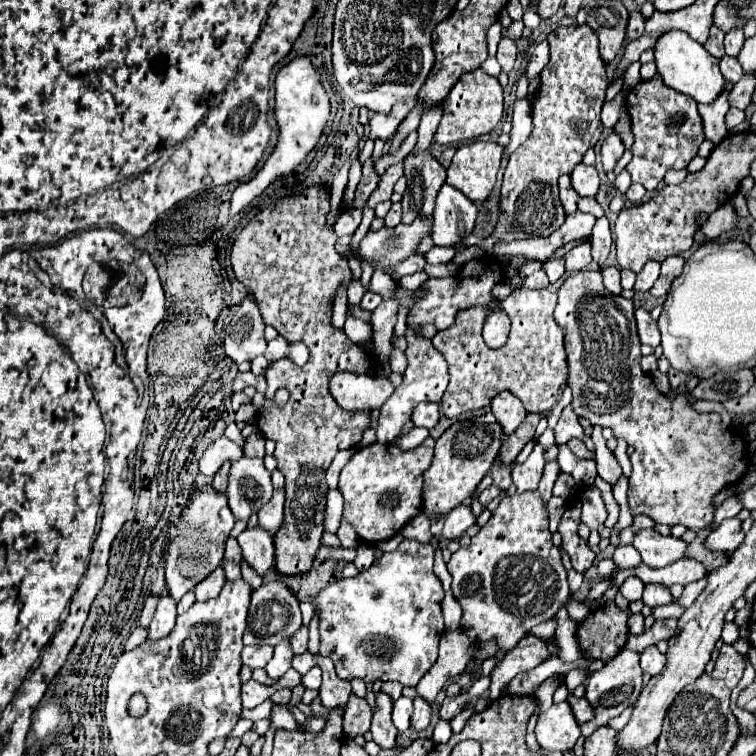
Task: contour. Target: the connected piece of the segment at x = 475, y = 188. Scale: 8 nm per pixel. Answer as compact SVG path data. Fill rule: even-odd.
M473 141L461 145L447 169L447 183L473 203L483 203L495 185L501 155L503 147L497 143Z

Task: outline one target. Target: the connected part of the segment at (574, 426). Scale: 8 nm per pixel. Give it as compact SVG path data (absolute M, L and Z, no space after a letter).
M571 405L563 409L563 415L559 419L559 423L555 425L555 445L563 445L567 443L569 439L578 438L581 439L587 446L587 448L595 455L595 446L590 438L584 435L584 429L579 425L579 417L573 413Z

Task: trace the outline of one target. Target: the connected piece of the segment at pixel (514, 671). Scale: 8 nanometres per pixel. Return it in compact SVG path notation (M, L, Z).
M527 635L525 639L521 639L521 643L511 649L509 653L505 653L505 657L493 667L491 671L491 699L497 701L501 697L501 689L503 685L507 685L515 675L529 671L533 667L537 667L547 655L547 647L545 641L535 637L535 635Z

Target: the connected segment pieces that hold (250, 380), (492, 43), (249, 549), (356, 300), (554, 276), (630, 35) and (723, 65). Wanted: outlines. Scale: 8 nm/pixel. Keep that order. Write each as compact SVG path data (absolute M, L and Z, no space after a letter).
M251 371L239 373L239 375L235 377L235 381L233 381L233 391L243 391L243 389L249 387L249 385L253 385L255 389L261 389L261 387L263 387L263 381L261 381L261 377L255 377Z
M497 19L491 27L489 27L489 33L487 33L487 39L489 39L489 55L495 57L495 49L497 49L497 43L501 41L501 21Z
M253 527L253 529L245 529L239 537L237 537L241 549L243 549L243 557L245 561L259 573L263 575L265 571L269 571L273 567L273 555L275 555L275 547L273 547L273 537L263 529L263 527Z
M352 279L347 288L348 302L353 305L359 305L367 290L368 288L362 285L360 279Z
M564 258L543 262L542 269L546 272L551 283L556 282L565 273Z
M639 11L629 13L629 23L627 23L627 35L625 35L625 39L627 39L627 41L633 41L633 39L641 37L641 31L643 31L643 29L645 29L645 19L643 19L643 15L641 15Z
M725 55L719 62L720 71L727 82L736 84L744 75L737 58Z

